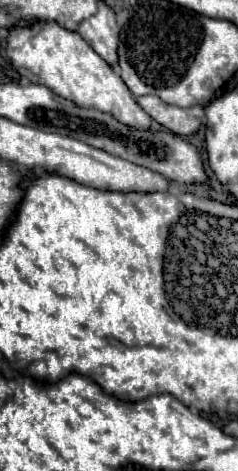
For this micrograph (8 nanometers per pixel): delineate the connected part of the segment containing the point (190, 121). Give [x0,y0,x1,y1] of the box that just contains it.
[138,95,204,135]

